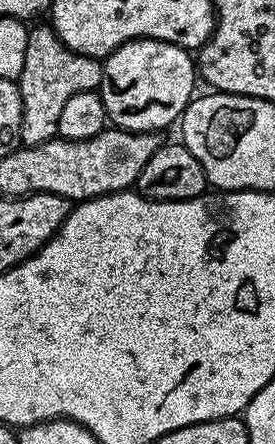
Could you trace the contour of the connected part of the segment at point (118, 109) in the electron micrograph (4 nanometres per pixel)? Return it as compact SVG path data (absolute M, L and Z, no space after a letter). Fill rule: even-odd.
M136 38L130 42L124 42L119 49L112 50L103 59L99 93L103 100L106 119L116 129L130 130L136 134L152 134L162 132L161 130L167 129L172 122L174 125L180 119L195 97L193 85L198 85L198 82L195 58L190 51L163 40Z

